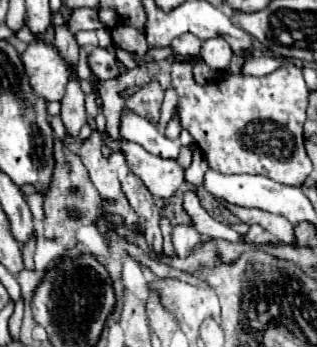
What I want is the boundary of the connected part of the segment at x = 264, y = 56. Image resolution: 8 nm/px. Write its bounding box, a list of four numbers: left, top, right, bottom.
[241,53,285,77]

